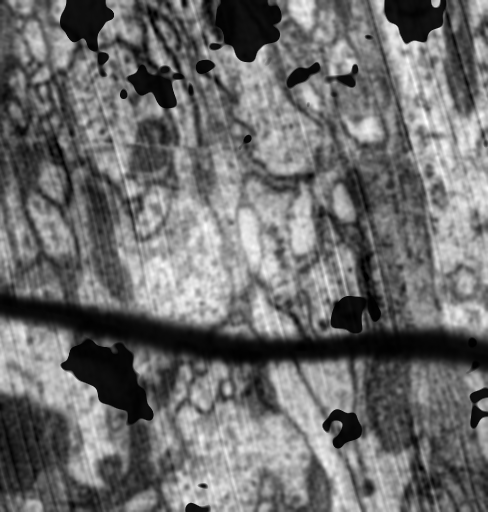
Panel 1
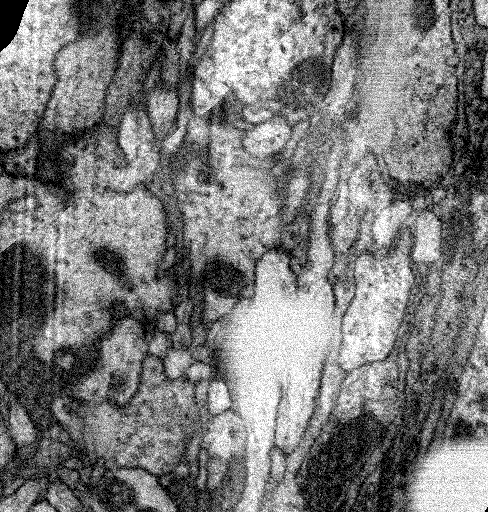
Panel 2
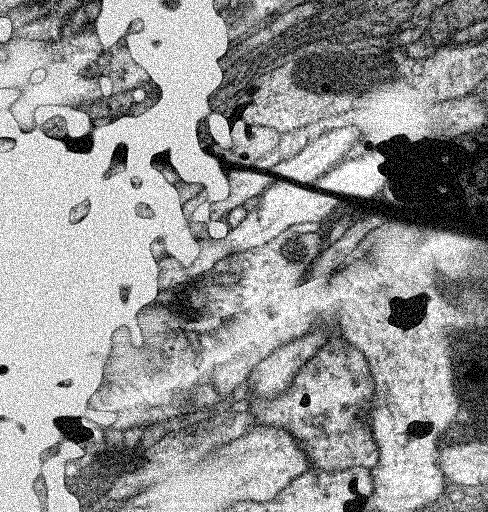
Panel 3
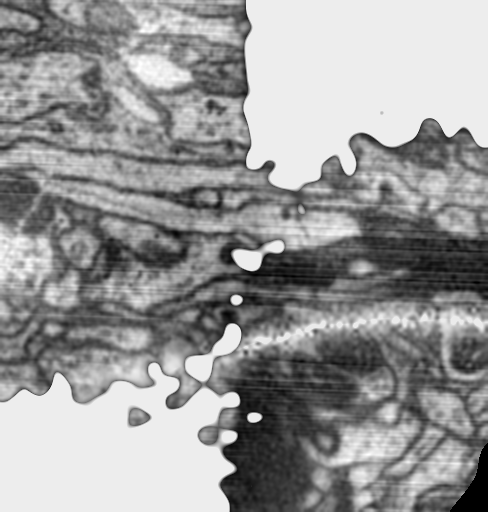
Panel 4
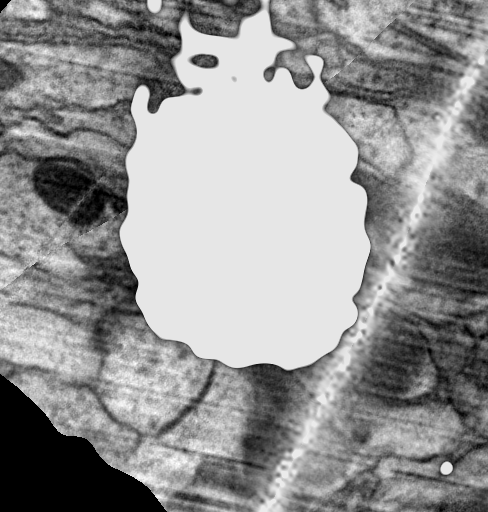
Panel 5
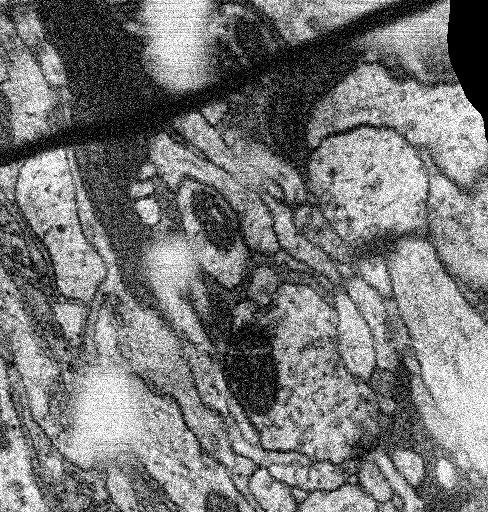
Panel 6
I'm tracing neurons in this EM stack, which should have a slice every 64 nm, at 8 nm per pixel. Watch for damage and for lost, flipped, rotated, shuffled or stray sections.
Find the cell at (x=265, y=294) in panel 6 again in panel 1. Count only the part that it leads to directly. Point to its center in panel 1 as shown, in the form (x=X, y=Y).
(x=152, y=207)

